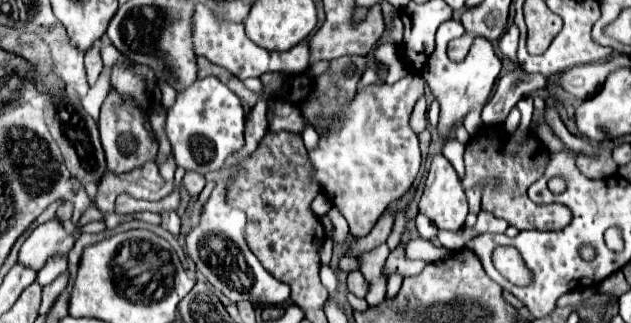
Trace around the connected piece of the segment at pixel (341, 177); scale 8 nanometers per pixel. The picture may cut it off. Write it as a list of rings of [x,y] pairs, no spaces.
[[[406,76],[392,86],[370,84],[366,88],[358,88],[344,116],[340,116],[340,120],[334,120],[334,126],[328,130],[328,134],[320,138],[318,148],[310,152],[310,160],[316,168],[316,180],[324,188],[324,194],[330,198],[330,202],[342,210],[344,218],[350,224],[350,234],[356,238],[366,236],[374,228],[380,214],[388,208],[390,202],[398,200],[412,186],[420,170],[422,156],[418,148],[418,136],[412,132],[408,120],[418,98],[422,98],[424,94],[424,86],[426,80],[422,76]]]

